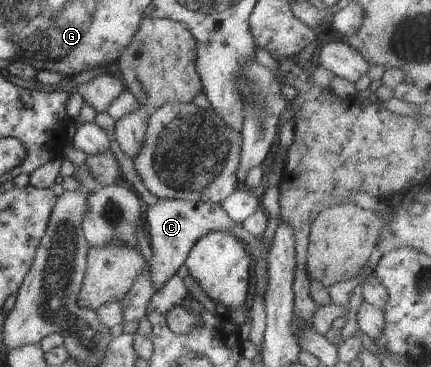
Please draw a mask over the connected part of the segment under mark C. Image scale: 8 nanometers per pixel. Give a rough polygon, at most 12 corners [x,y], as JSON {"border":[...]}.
{"border":[[160,198],[145,225],[150,282],[160,290],[210,231],[230,232],[255,259],[256,297],[268,286],[260,238],[221,204]]}

